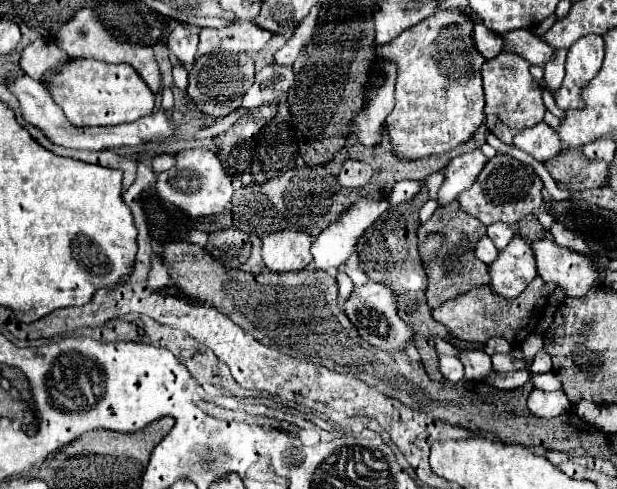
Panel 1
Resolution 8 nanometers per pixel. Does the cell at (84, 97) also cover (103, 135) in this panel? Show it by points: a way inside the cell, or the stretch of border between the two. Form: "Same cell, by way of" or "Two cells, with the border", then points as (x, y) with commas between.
Two cells, with the border (46, 87), (47, 91), (50, 92), (51, 99), (59, 106), (59, 109), (64, 111), (68, 122), (76, 128), (122, 125), (139, 119)

